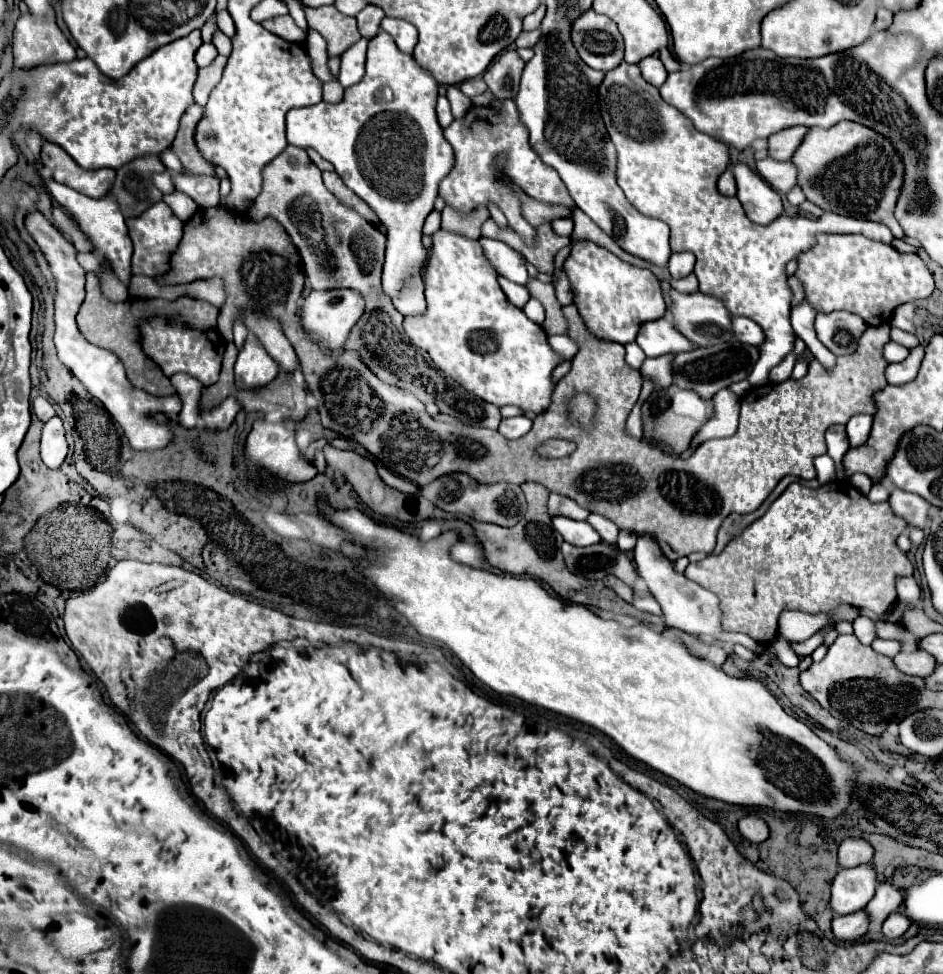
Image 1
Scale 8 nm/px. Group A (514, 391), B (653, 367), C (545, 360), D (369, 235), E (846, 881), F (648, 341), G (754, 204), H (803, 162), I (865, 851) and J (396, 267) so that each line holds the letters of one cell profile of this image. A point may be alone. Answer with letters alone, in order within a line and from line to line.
A C
B
D
E
F
G
H
I
J

